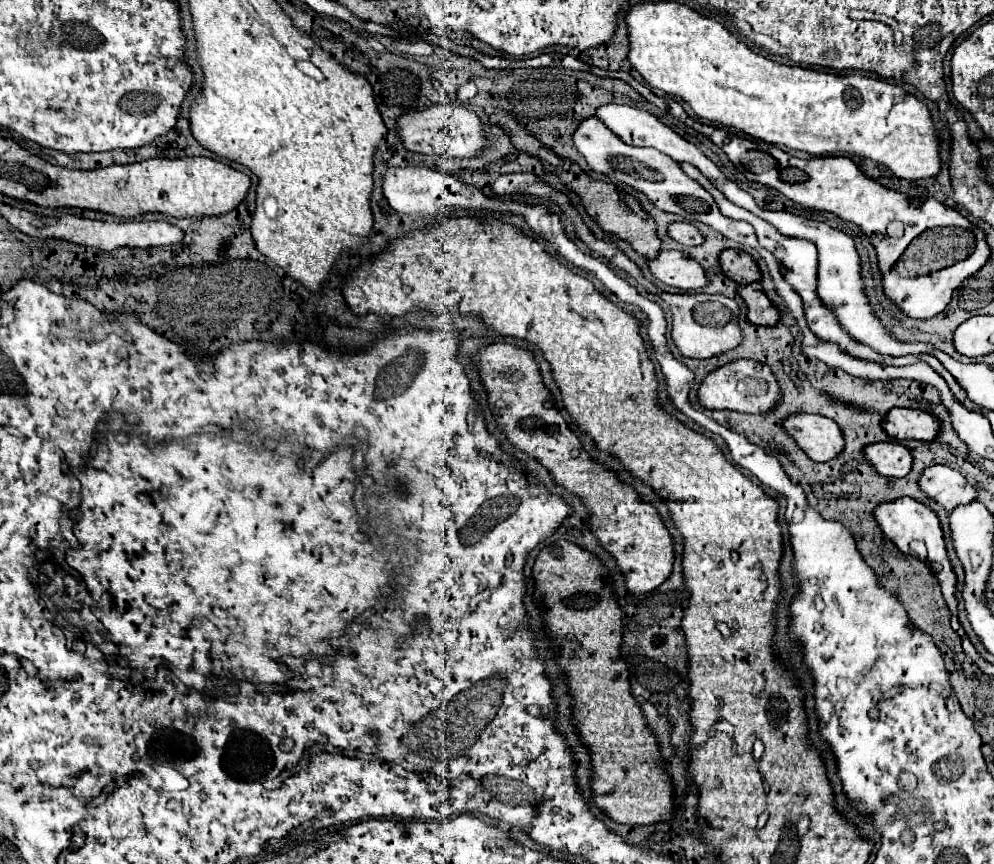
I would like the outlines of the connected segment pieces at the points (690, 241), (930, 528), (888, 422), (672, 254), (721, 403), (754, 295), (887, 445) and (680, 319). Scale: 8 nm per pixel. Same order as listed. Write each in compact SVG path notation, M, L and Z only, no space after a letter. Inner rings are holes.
M675 222L669 226L669 236L685 246L699 246L705 242L701 232L689 222Z
M899 498L899 500L895 500L895 502L885 502L885 504L877 506L877 510L875 510L875 520L877 520L879 528L883 530L883 536L889 538L889 540L893 540L901 552L909 552L909 544L911 544L913 540L923 540L923 542L927 544L927 550L929 550L927 560L929 560L931 568L937 572L937 566L939 566L937 578L939 578L943 596L945 596L945 600L947 600L947 606L949 606L949 610L951 610L951 626L953 626L953 630L955 630L957 634L963 636L963 628L961 628L961 624L959 624L959 620L957 620L957 604L959 604L957 598L955 598L957 576L955 576L955 572L953 572L953 568L951 568L951 562L949 562L949 558L947 558L945 538L943 538L943 530L941 530L941 526L939 526L937 514L935 514L929 506L925 506L925 504L921 504L921 502L913 500L913 498Z
M893 408L883 420L885 432L895 440L935 440L941 432L941 420L919 408Z
M661 250L661 256L649 262L649 268L657 280L683 292L697 292L707 284L701 264L679 250Z
M735 360L707 374L699 388L699 402L709 410L735 410L747 414L769 414L781 400L779 384L767 364L755 360Z
M755 282L749 286L739 286L739 294L747 302L747 308L749 308L747 318L753 324L759 324L759 326L777 326L779 324L781 314L771 304L771 300L765 296L761 282Z
M877 442L865 446L865 458L877 468L879 474L889 478L901 478L911 472L913 456L911 450L895 442Z
M659 294L659 298L665 304L669 304L671 312L673 312L671 336L673 336L673 342L683 356L707 360L707 358L725 354L743 342L739 318L731 312L731 310L739 310L735 300L721 296L721 294L715 294L715 296L709 296L709 294ZM699 304L701 304L701 314L705 308L705 322L703 320L699 322L699 318L695 314L695 308Z

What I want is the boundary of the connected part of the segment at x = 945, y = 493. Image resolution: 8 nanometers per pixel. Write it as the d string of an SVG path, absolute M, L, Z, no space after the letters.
M929 466L919 480L921 490L933 498L937 504L947 510L957 508L959 504L971 504L977 500L977 488L955 468L949 466Z

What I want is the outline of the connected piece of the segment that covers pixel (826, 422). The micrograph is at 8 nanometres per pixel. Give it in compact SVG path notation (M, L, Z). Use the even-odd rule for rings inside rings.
M795 414L785 420L785 430L815 462L831 462L845 448L845 436L837 422L817 414Z

